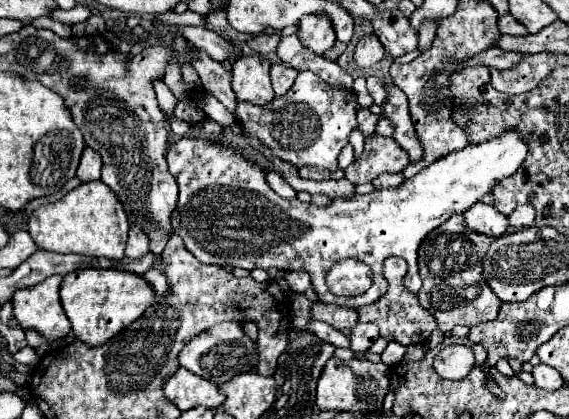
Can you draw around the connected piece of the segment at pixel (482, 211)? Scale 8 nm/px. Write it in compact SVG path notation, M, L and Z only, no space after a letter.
M474 204L472 208L468 208L464 212L466 224L474 230L474 232L482 232L488 236L502 236L508 232L508 216L504 216L502 212L498 212L494 206L488 204Z

